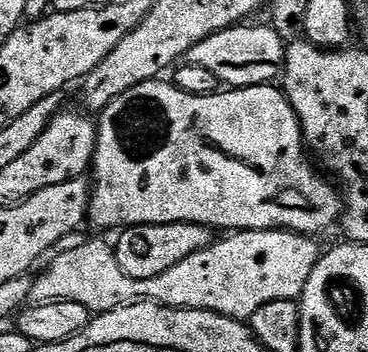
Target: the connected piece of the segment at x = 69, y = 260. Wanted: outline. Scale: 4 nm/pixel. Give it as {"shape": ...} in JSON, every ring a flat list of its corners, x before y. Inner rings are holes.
{"shape":[[243,229,222,237,225,237,222,241,221,238,214,240,206,249,195,251,195,255,187,255,183,263,167,267,167,271,163,271,163,275,155,275,155,279,128,277,123,267,119,267,114,246,110,242,108,245,105,241,85,241,82,245,71,246,70,249,62,248,60,250,62,253,38,277,35,277,29,301,83,303,83,307,87,307,93,315,117,309,120,305,131,305,134,301,155,301,158,305,170,305,176,309,215,311,224,317,248,322,250,315,259,311,263,303,297,301,307,279,311,279,311,271,315,271,317,260,321,258,323,252,322,246,317,246,312,236,294,233,288,229]]}

